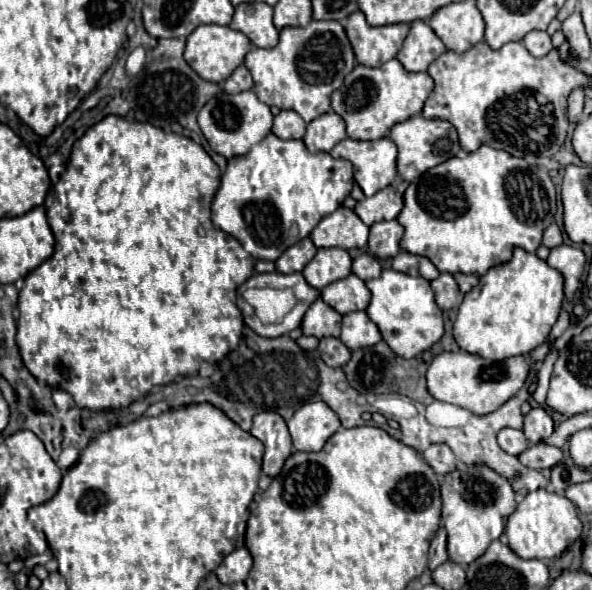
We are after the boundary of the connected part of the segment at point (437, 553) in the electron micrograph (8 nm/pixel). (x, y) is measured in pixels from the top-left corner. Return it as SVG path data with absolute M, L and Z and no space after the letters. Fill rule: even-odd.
M439 529L437 537L431 541L429 549L429 569L437 569L441 563L447 561L447 545L445 545L445 531Z

